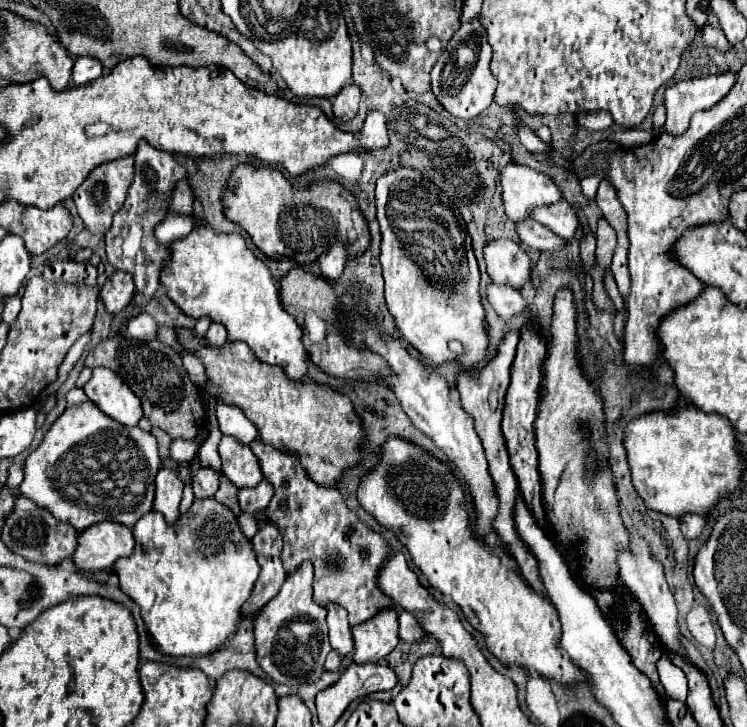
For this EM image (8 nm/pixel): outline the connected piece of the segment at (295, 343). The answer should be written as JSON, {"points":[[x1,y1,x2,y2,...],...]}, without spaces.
{"points":[[211,227,193,229,185,239,179,239,179,241,175,241,175,243,171,245,171,261,169,261,169,263,163,267,163,271,161,271,161,283,165,285,167,295,175,301,175,305,177,305,183,313,187,313,187,315,191,315,191,317,195,317,195,319,201,317,201,315,209,315,213,321,221,321,221,323,227,327,229,339,231,339,231,341,243,341,243,343,247,343,247,345,251,347,251,351,257,355,257,359,263,359,263,361,269,363,269,365,279,365,279,367,283,367,283,371,287,373,287,377,293,379,293,381,303,381,303,379,305,379,307,369,309,369,309,353,307,353,307,349,305,349,305,345,303,345,303,341,301,341,303,331,301,331,301,327,297,325,297,321,283,309,279,283,273,279,273,275,271,275,271,271,267,269,267,265,265,265,261,259,257,259,257,257,249,251,249,247,245,245,245,239,243,239,239,233,229,233,229,235,225,235,225,233,215,233]]}

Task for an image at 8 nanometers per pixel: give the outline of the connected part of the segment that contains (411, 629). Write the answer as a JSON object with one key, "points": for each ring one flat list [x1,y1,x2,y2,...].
{"points":[[401,611,401,613,399,613,399,623,401,623,399,635,401,635,403,641,419,641,419,639,423,637,423,629,419,627,417,619,415,619,411,613]]}

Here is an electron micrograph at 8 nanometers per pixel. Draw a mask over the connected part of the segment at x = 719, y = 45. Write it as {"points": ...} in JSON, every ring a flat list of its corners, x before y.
{"points":[[707,25,707,27,703,29,701,39,703,39,703,45,707,45,707,47,715,47,715,49,719,49,719,51,729,51,729,49,731,49,731,45,729,45,729,41,725,39,723,31,717,29,717,27]]}

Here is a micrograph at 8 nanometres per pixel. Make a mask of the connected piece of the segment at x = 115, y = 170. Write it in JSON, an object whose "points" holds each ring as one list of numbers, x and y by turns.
{"points":[[121,157,115,161,109,161,105,165,99,165,95,171,91,171,87,175,87,179,77,187,77,191,73,193,73,201,77,205,79,217,85,223,85,227,89,229,91,235,99,235,105,237,105,233,111,227,111,219,113,213,123,205,125,201,125,193,127,193,127,185,131,183,131,173,133,173,133,161,131,157]]}

